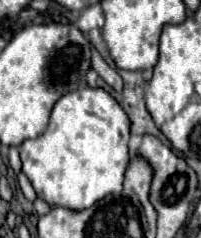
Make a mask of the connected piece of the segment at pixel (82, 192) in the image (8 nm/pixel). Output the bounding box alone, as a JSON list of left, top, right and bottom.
[19,86,129,210]

